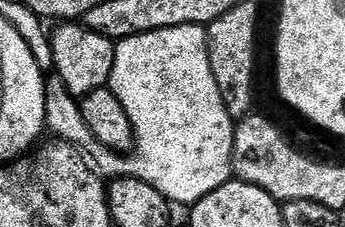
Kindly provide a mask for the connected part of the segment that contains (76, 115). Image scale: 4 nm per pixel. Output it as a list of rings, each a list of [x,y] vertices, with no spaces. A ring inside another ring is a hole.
[[[189,23],[140,33],[115,42],[112,77],[108,86],[116,101],[124,105],[124,113],[128,113],[128,121],[134,130],[134,145],[129,153],[113,151],[96,141],[88,125],[84,125],[81,106],[56,77],[46,80],[46,125],[49,134],[54,134],[51,136],[55,140],[71,143],[82,155],[84,165],[88,165],[92,173],[102,176],[103,180],[139,179],[152,185],[152,189],[159,191],[171,204],[199,203],[208,197],[208,193],[220,189],[220,185],[229,183],[232,178],[230,162],[236,126],[224,105],[224,97],[220,97],[220,85],[216,85],[216,77],[212,73],[206,33],[207,28],[203,24]]]

